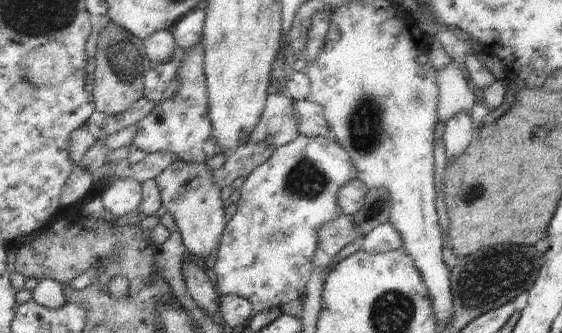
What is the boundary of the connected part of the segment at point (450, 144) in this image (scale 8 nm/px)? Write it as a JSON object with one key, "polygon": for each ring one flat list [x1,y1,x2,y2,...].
{"polygon":[[460,112,454,118,451,118,445,127,443,133,443,142,446,148,448,165,460,160,468,148,468,144,474,138,474,122,470,113]]}

